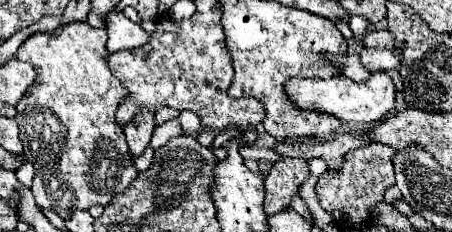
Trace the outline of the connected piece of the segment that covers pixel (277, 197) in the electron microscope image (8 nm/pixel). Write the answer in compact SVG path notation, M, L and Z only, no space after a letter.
M283 159L273 163L269 175L265 177L265 213L273 215L287 209L291 197L297 195L299 185L309 177L307 161L303 159Z

